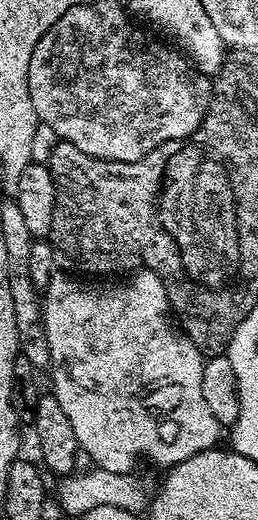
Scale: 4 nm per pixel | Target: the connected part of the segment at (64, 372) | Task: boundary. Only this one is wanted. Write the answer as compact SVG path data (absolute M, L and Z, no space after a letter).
M147 268L137 269L135 273L128 276L133 276L133 278L125 277L123 280L101 281L104 282L101 286L96 283L99 281L81 280L71 273L63 273L53 273L48 285L43 287L42 290L44 330L52 358L50 373L52 372L53 387L51 389L54 391L58 404L66 412L71 427L74 428L79 449L84 454L85 452L88 453L88 458L92 461L91 465L95 469L105 470L106 472L132 474L135 471L136 461L140 457L149 458L150 461L164 466L163 468L171 468L182 460L190 460L190 456L194 456L198 452L213 449L219 443L216 441L219 440L220 434L222 434L222 427L218 424L218 420L214 420L214 415L210 413L210 407L206 405L206 400L202 396L202 368L206 358L202 351L188 339L187 334L178 325L177 319L170 313L168 293L164 281L155 272Z

